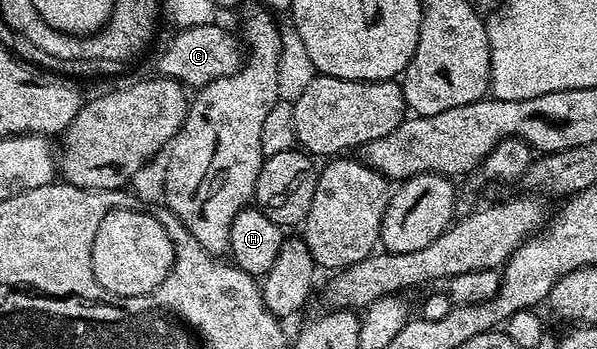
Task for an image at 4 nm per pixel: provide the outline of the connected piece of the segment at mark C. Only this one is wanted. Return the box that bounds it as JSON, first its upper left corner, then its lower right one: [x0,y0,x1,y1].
[156,23,243,87]

